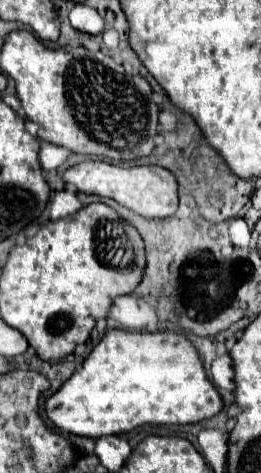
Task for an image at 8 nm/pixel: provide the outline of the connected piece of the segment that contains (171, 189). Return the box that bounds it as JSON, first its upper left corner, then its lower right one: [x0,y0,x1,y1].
[62,160,178,218]

